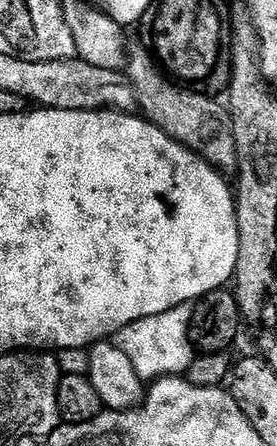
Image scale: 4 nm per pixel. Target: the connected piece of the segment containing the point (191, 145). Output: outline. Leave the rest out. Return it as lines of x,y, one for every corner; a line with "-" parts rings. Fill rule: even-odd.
140,47
135,50
133,48
129,52
126,66
126,79
135,95
136,103
138,99
143,118
162,127
170,137
184,144
190,151
202,154
211,135
228,127
229,110
222,103
221,106
216,100
209,99
214,98
209,94
201,95
198,89
183,89
175,85
168,78
167,72
155,61
153,54
148,49
147,51

